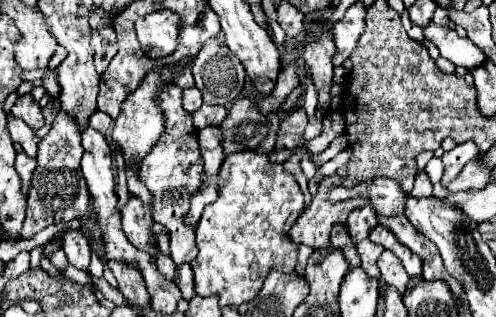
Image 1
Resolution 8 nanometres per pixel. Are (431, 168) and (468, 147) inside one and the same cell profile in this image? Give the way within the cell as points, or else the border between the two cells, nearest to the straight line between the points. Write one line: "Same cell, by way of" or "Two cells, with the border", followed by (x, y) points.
Two cells, with the border (441, 183), (442, 176), (444, 175), (444, 163), (442, 162), (442, 158)

